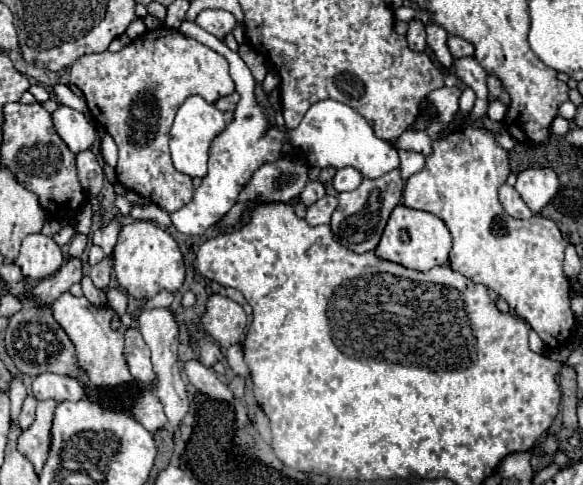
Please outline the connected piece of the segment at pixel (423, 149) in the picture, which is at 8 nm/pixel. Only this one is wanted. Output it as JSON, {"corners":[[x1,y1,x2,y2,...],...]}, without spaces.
{"corners":[[404,131,400,137,396,137,396,147,404,151,418,151,424,157,432,153,432,139,428,137,426,131]]}

